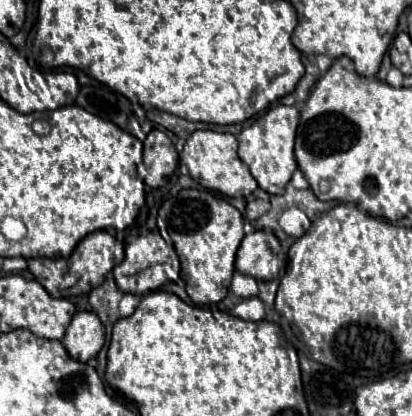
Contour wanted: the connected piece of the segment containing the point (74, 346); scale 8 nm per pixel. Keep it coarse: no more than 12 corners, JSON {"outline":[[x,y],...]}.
{"outline":[[76,313],[62,345],[76,361],[86,363],[104,345],[98,315]]}

